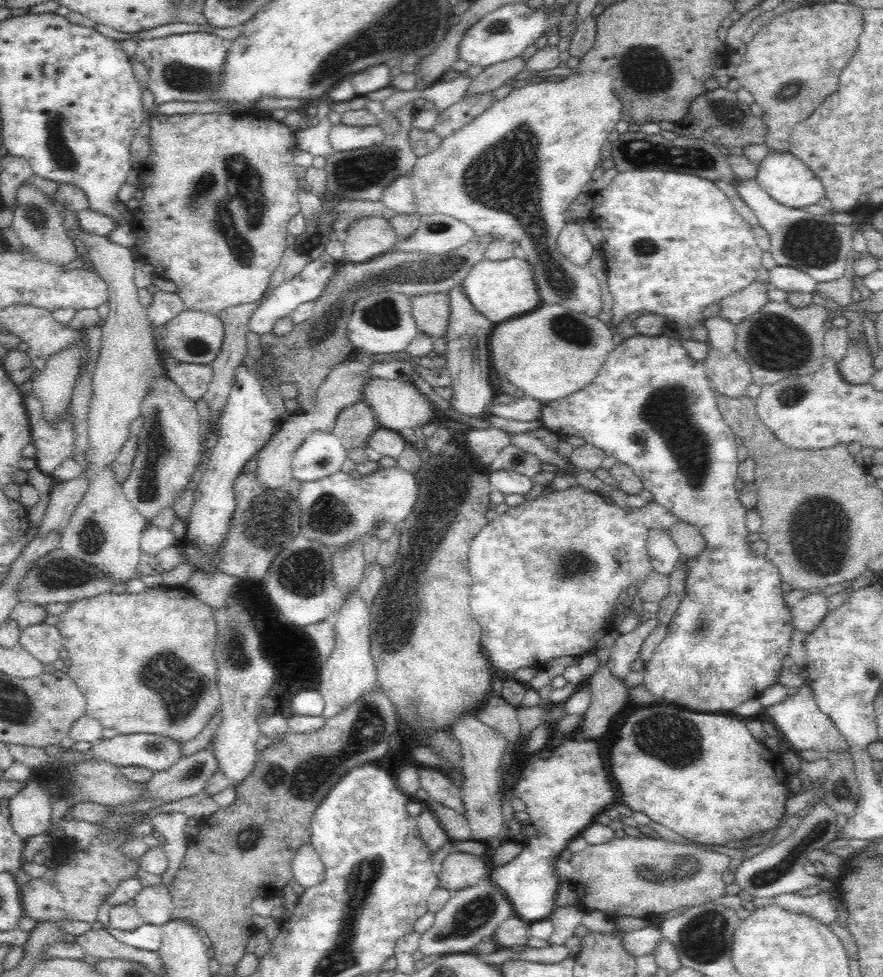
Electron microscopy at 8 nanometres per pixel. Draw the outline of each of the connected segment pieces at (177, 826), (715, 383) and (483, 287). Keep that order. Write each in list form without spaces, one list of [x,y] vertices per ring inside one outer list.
[[[181,812],[159,813],[151,818],[151,824],[156,831],[164,835],[162,850],[168,859],[168,870],[161,876],[161,883],[168,886],[174,879],[175,872],[180,868],[181,860],[188,846],[188,836],[185,833],[189,816]]]
[[[709,345],[703,367],[712,390],[730,398],[740,398],[753,386],[751,372],[746,360],[736,350],[724,354]]]
[[[484,257],[472,266],[463,282],[464,292],[476,310],[497,324],[542,302],[535,284],[532,265],[526,259],[510,257],[506,260],[490,260]]]

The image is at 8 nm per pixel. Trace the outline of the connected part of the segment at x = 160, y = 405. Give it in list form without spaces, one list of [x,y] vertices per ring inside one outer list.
[[[166,375],[151,382],[151,387],[141,404],[141,415],[144,416],[144,426],[137,436],[137,451],[130,475],[123,483],[123,492],[128,503],[150,524],[160,510],[173,506],[175,497],[186,488],[187,482],[195,472],[201,454],[200,417],[195,402]]]

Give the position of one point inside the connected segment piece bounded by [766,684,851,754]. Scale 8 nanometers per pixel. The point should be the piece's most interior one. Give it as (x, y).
(801, 724)

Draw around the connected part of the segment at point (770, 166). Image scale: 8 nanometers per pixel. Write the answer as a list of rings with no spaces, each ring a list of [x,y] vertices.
[[[768,151],[758,164],[757,175],[754,179],[757,185],[765,190],[772,199],[790,208],[802,208],[817,204],[825,196],[822,181],[816,178],[814,171],[808,165],[804,165],[790,151]]]

